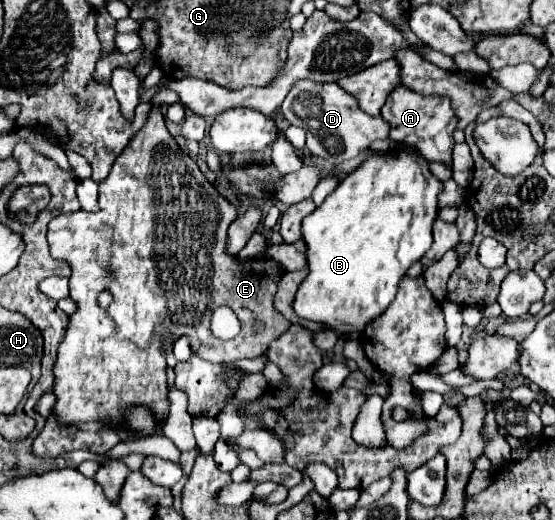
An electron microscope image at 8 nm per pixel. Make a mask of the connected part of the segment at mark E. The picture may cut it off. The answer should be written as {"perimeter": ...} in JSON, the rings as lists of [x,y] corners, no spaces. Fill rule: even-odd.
{"perimeter":[[[152,104],[150,112],[148,112],[148,118],[146,118],[146,124],[130,138],[126,150],[116,158],[114,166],[110,168],[110,174],[100,182],[100,196],[98,196],[98,204],[100,204],[100,210],[90,214],[90,212],[84,212],[84,210],[78,210],[74,214],[62,214],[62,218],[54,218],[48,226],[48,244],[50,244],[50,252],[52,256],[58,260],[58,262],[66,262],[72,270],[72,276],[70,276],[70,298],[76,302],[76,312],[70,316],[70,322],[68,322],[68,328],[66,328],[66,336],[60,344],[60,350],[58,350],[58,358],[54,362],[54,376],[56,376],[56,384],[54,384],[54,394],[58,398],[56,406],[54,406],[54,414],[60,422],[66,422],[66,424],[74,424],[74,422],[92,422],[92,420],[114,420],[118,422],[118,432],[122,436],[122,440],[128,440],[128,438],[134,438],[122,424],[120,424],[120,416],[122,412],[132,406],[132,404],[142,404],[142,406],[148,406],[154,410],[154,414],[158,418],[164,418],[166,410],[168,410],[168,384],[166,384],[166,360],[164,360],[164,354],[162,354],[162,348],[164,348],[164,336],[166,338],[180,338],[180,336],[188,336],[190,338],[190,348],[192,352],[196,352],[200,358],[208,360],[208,362],[234,362],[234,360],[240,360],[240,358],[258,358],[266,352],[268,344],[278,338],[282,332],[286,332],[290,328],[290,322],[286,322],[286,318],[282,318],[282,314],[274,312],[274,290],[276,290],[276,284],[278,284],[278,278],[282,278],[282,268],[276,266],[276,262],[270,262],[266,258],[260,258],[260,260],[246,260],[246,262],[240,262],[236,260],[234,256],[228,256],[226,250],[224,250],[224,244],[226,244],[226,230],[228,226],[236,220],[238,212],[236,212],[236,206],[232,206],[210,182],[208,178],[200,172],[198,164],[186,154],[180,150],[180,146],[176,144],[176,140],[170,136],[170,132],[166,130],[166,124],[164,124],[164,116],[162,116],[162,106],[160,104]],[[264,268],[272,268],[272,274],[266,274]],[[102,292],[108,292],[112,296],[112,302],[108,308],[100,308],[98,306],[98,296]],[[218,306],[230,306],[234,310],[234,314],[238,316],[240,324],[242,324],[242,330],[236,338],[232,340],[218,340],[214,338],[214,334],[210,332],[210,316],[212,312],[218,308]],[[254,318],[262,318],[262,322],[266,322],[266,330],[262,334],[254,334],[252,326],[254,326]]]}

